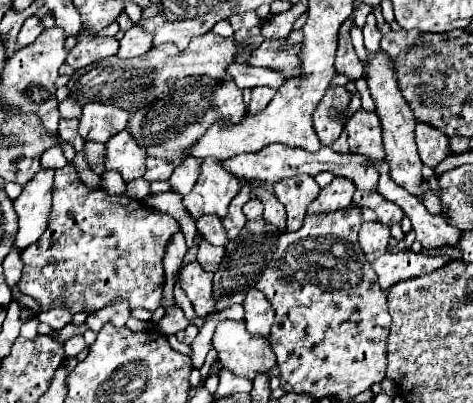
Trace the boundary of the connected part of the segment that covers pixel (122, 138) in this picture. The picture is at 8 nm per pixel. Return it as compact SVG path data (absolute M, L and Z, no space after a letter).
M126 130L114 134L104 146L106 146L106 154L104 154L106 170L120 172L126 182L136 180L144 174L146 152L138 148L138 144L130 138Z

